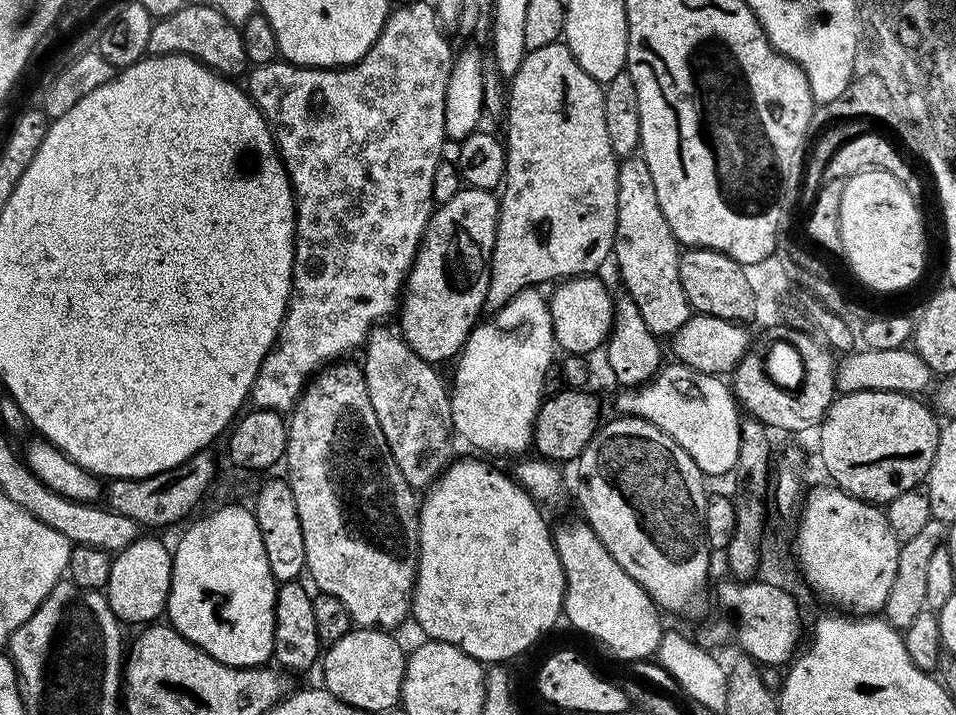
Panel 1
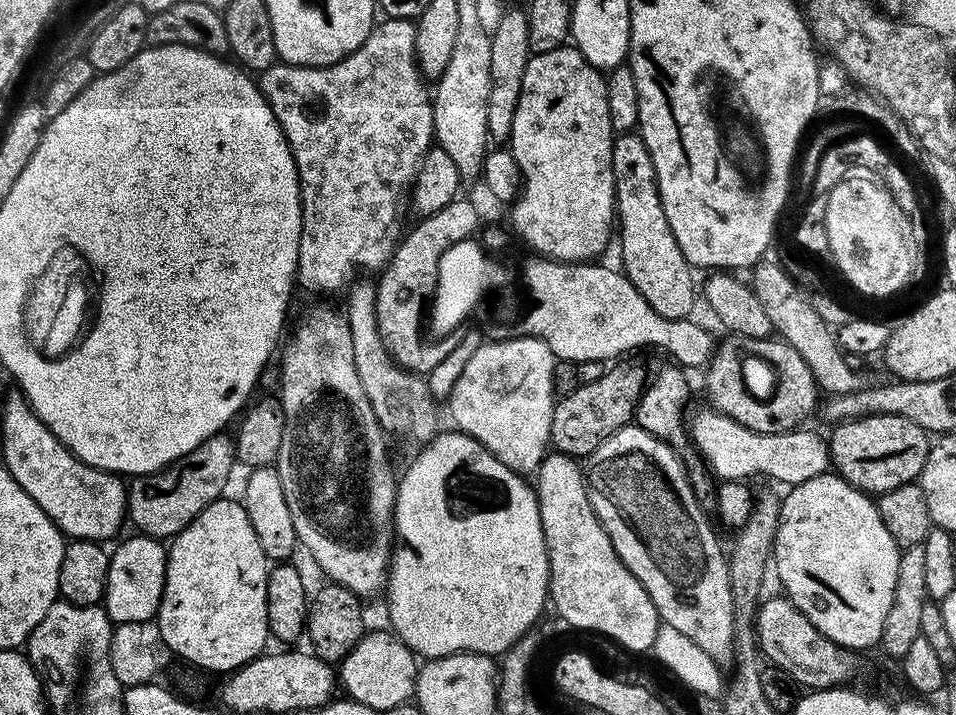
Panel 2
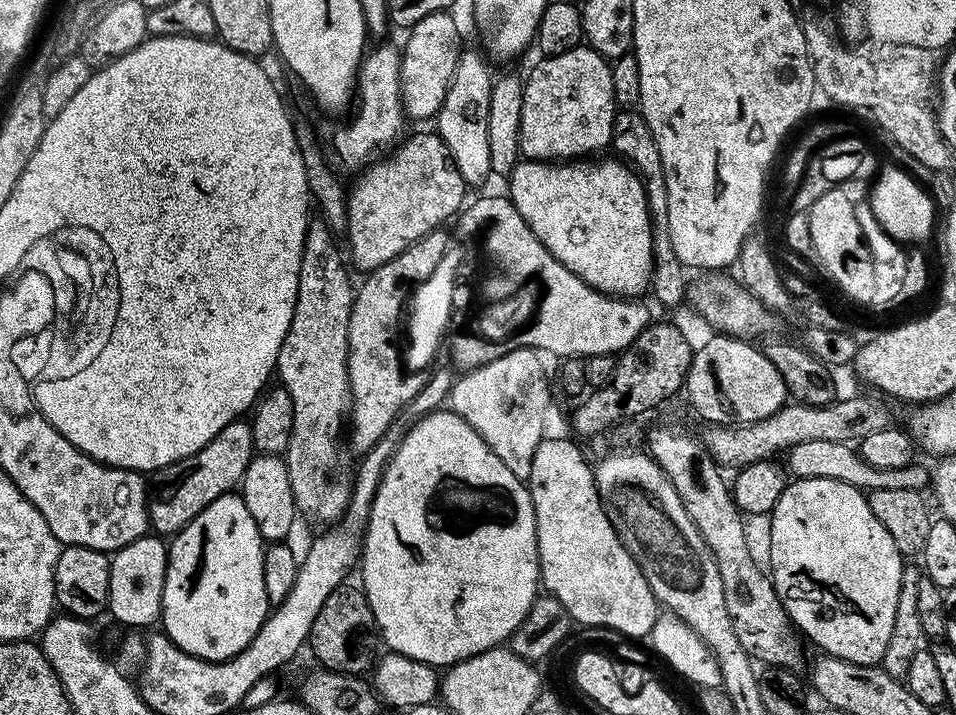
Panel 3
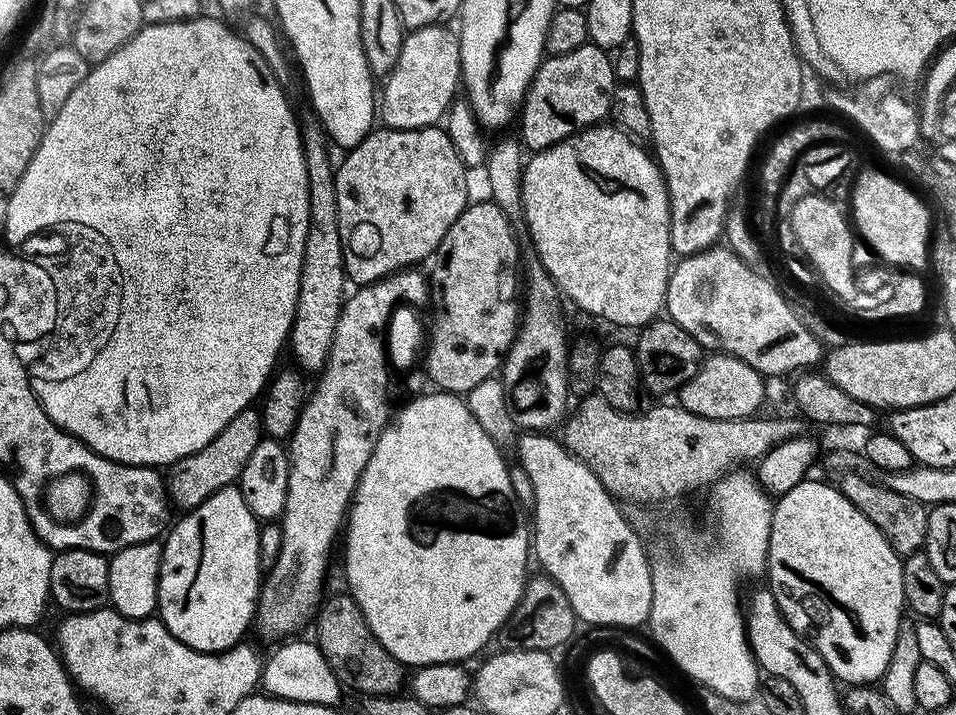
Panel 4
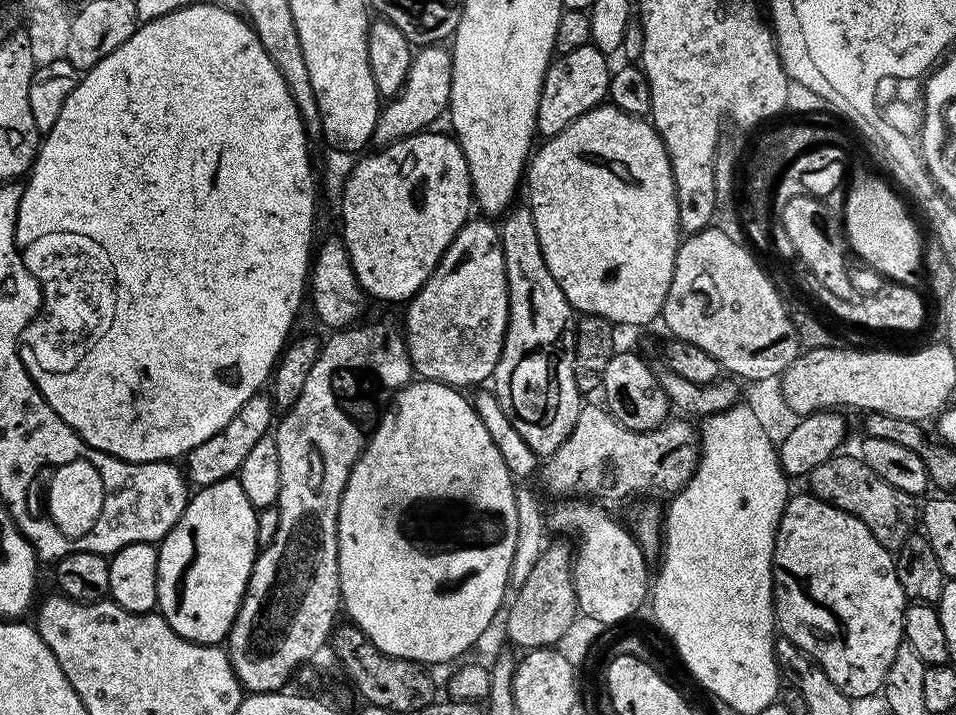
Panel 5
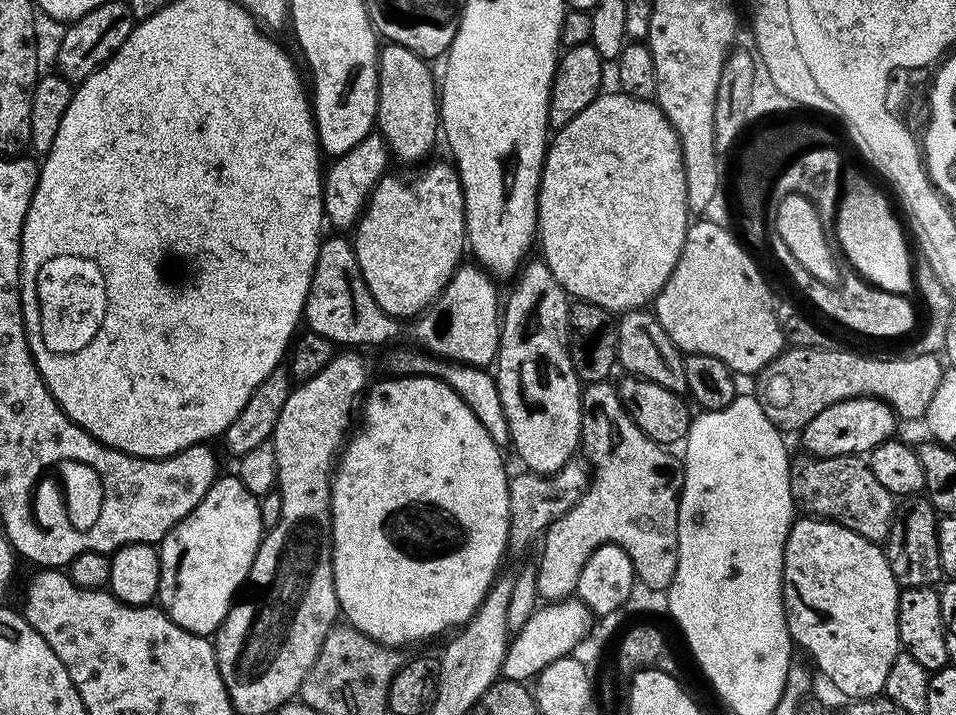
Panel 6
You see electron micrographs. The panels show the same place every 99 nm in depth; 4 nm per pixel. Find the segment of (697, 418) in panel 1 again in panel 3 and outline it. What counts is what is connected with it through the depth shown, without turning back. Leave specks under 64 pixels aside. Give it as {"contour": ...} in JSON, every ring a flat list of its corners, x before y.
{"contour":[[802,442,787,449,788,464,786,468,793,477,806,478,834,478,838,482,846,482,850,486,861,490,920,490,929,483,930,472,919,462,913,462,901,468,879,468,870,466,860,457,859,451,851,443,842,442]]}

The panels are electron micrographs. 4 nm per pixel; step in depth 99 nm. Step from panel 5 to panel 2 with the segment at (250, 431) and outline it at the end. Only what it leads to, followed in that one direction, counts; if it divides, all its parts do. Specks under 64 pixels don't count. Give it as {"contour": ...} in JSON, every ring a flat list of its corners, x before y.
{"contour":[[221,434,206,438,202,446,190,450,157,472,137,476,127,485,128,510,130,524,137,533,152,537,161,542,175,538,182,529,190,526,206,506,225,495,224,487,232,476,232,467,237,467,236,442,231,435]]}

